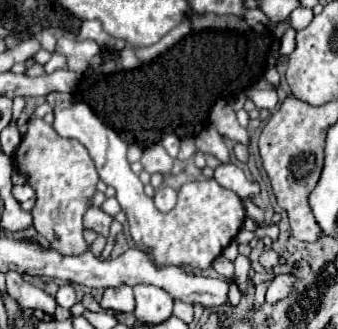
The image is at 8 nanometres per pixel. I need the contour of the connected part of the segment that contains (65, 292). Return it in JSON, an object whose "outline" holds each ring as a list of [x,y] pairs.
{"outline":[[[63,285],[63,287],[59,287],[59,291],[57,291],[57,295],[55,295],[55,301],[57,301],[57,305],[61,305],[61,307],[71,307],[71,305],[75,305],[75,291],[73,291],[73,287],[71,285]]]}

